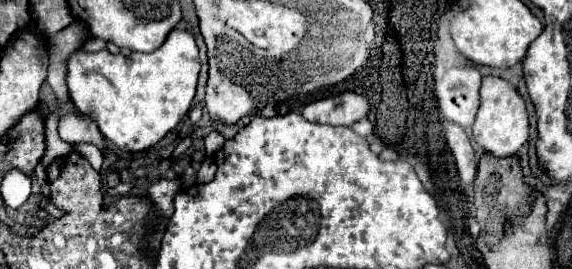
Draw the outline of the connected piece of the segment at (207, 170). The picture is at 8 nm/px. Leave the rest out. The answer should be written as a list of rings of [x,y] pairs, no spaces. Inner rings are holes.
[[[207,157],[203,163],[201,163],[201,167],[199,167],[199,171],[197,171],[197,183],[209,183],[213,177],[215,177],[215,171],[217,171],[217,167],[215,167],[215,163],[213,163],[213,159],[211,157]]]

